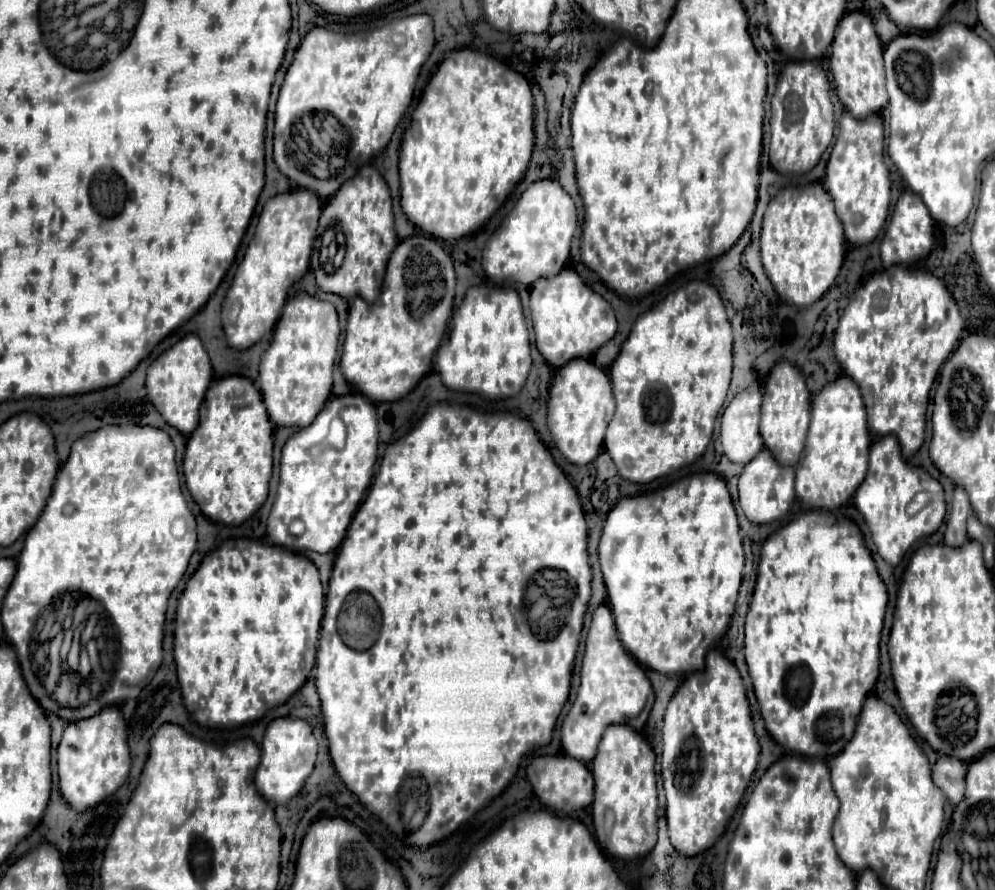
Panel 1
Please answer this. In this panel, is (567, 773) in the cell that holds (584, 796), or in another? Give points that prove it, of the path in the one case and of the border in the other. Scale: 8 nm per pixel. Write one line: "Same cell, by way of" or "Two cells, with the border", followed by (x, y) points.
Same cell, by way of (578, 782)

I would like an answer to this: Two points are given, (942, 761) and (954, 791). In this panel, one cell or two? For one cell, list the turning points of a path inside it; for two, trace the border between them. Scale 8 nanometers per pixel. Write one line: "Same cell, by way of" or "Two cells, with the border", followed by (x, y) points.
Same cell, by way of (944, 782)

